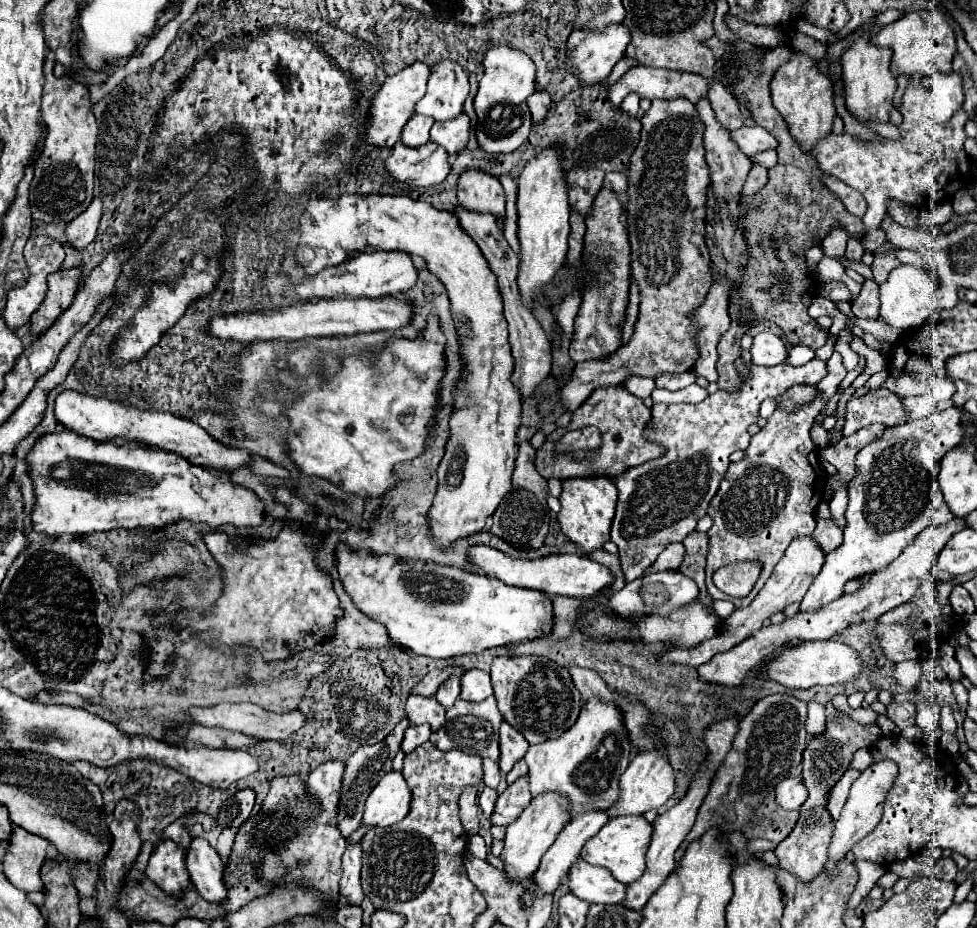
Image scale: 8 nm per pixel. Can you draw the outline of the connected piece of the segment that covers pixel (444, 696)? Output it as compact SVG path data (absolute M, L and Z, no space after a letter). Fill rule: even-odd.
M453 676L449 682L441 684L435 698L437 698L437 702L441 702L443 708L451 708L453 702L459 698L459 678Z

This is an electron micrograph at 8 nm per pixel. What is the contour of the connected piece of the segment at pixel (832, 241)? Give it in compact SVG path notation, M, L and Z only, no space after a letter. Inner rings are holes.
M839 226L833 228L831 234L821 242L823 256L829 256L833 260L839 260L845 254L845 246L847 246L847 234Z

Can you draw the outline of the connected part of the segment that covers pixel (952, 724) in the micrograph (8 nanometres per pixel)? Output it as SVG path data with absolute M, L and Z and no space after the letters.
M949 705L941 707L941 729L950 733L956 732L957 724Z

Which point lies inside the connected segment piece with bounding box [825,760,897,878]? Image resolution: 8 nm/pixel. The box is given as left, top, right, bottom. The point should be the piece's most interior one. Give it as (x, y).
(861, 813)

